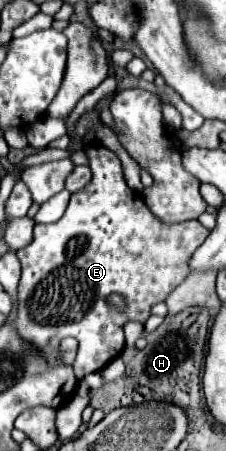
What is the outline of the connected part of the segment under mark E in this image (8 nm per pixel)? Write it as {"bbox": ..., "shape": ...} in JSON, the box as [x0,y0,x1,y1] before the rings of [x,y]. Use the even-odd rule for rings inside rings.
{"bbox":[17,146,209,378],"shape":[[[87,146],[89,168],[93,178],[89,186],[81,188],[77,194],[71,194],[67,212],[59,222],[53,224],[35,224],[33,242],[17,250],[21,262],[21,282],[19,282],[19,314],[17,314],[17,332],[21,338],[45,350],[45,354],[55,356],[61,336],[73,336],[79,342],[74,372],[77,378],[83,378],[89,372],[103,370],[111,360],[115,360],[125,348],[123,324],[127,320],[145,322],[153,304],[163,302],[167,294],[177,288],[187,276],[187,262],[191,254],[205,242],[209,230],[205,230],[199,220],[181,222],[175,226],[161,224],[143,200],[137,200],[137,194],[125,184],[121,172],[121,160],[117,154],[105,146]],[[113,292],[119,292],[127,300],[127,308],[119,314],[113,308],[105,308],[105,298]]]}

